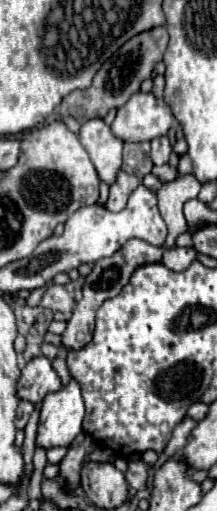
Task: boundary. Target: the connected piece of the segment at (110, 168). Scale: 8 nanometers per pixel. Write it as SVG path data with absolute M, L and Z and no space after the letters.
M91 118L81 126L79 142L87 150L93 166L99 172L99 178L111 184L121 168L123 140L117 138L101 118Z

